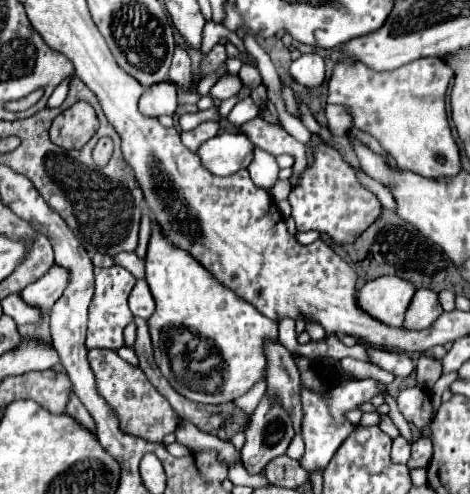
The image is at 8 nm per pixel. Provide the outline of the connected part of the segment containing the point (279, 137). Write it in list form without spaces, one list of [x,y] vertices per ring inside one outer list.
[[[260,116],[254,118],[254,120],[250,120],[250,122],[246,122],[242,126],[242,132],[258,148],[270,152],[272,156],[278,156],[278,154],[290,154],[290,156],[294,156],[296,164],[294,164],[292,184],[296,182],[296,178],[300,176],[300,172],[306,168],[306,148],[304,148],[304,144],[300,144],[296,138],[292,138],[284,128],[268,124]]]

